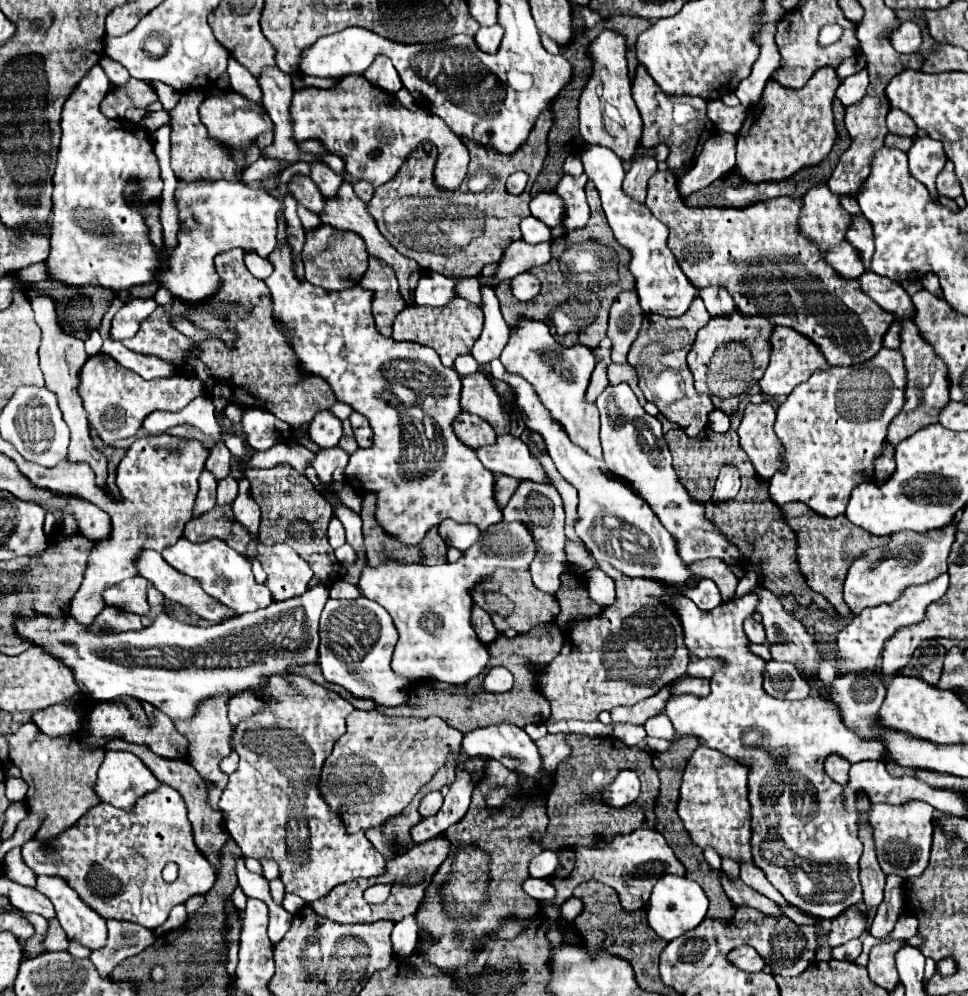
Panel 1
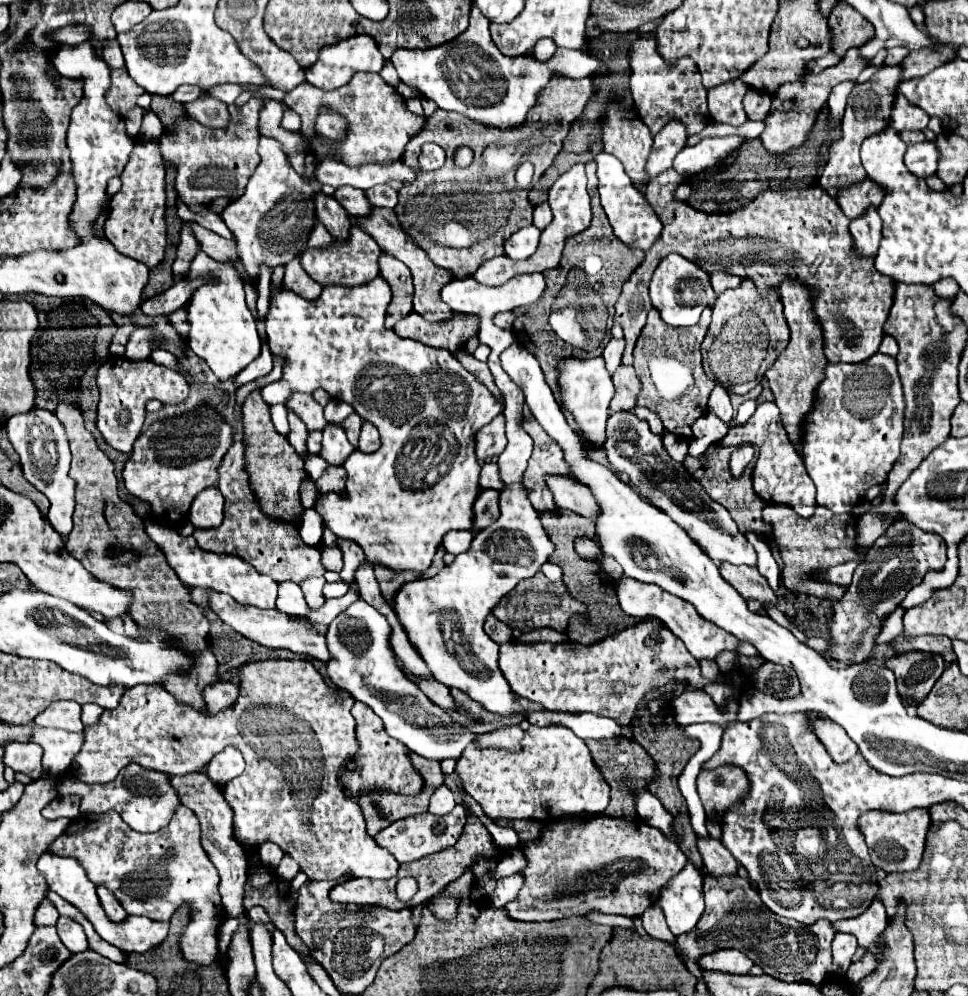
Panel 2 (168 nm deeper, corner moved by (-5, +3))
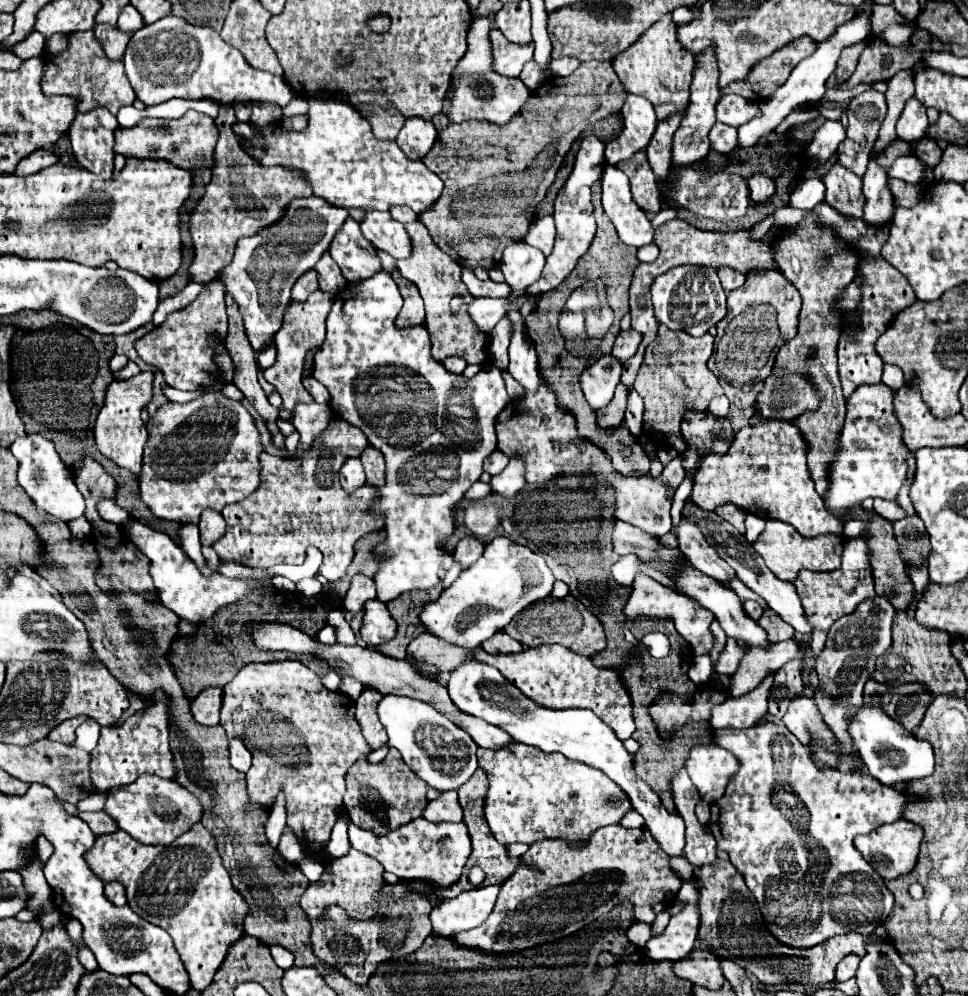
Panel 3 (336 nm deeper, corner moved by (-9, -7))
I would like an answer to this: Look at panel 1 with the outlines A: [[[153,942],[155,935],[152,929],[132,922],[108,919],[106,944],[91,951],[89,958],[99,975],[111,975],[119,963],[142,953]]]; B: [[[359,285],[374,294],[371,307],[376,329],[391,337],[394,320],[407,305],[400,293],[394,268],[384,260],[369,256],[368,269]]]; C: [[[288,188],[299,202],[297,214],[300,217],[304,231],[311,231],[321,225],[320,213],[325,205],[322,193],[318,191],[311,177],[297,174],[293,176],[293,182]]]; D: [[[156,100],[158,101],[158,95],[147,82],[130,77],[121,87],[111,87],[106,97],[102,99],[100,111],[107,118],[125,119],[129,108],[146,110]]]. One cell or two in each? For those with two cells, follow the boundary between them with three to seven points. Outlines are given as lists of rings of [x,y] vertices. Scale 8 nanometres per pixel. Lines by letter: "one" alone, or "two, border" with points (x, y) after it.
A: one
B: one
C: two, border (299, 204), (301, 203), (319, 217)
D: one

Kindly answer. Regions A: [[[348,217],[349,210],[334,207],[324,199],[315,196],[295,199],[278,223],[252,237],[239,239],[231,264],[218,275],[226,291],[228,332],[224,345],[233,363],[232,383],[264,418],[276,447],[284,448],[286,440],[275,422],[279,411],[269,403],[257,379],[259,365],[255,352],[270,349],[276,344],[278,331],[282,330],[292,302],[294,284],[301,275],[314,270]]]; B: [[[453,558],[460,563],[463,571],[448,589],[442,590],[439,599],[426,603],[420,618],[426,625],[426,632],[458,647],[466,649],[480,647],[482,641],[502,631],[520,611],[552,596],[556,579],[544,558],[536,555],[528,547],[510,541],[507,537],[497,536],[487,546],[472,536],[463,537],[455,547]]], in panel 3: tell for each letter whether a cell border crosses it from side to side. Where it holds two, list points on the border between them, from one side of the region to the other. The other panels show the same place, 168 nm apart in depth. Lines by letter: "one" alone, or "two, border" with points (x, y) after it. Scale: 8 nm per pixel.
A: two, border (226, 294), (228, 293), (236, 303), (243, 321), (246, 339), (255, 351)
B: two, border (485, 546), (480, 556), (463, 570)

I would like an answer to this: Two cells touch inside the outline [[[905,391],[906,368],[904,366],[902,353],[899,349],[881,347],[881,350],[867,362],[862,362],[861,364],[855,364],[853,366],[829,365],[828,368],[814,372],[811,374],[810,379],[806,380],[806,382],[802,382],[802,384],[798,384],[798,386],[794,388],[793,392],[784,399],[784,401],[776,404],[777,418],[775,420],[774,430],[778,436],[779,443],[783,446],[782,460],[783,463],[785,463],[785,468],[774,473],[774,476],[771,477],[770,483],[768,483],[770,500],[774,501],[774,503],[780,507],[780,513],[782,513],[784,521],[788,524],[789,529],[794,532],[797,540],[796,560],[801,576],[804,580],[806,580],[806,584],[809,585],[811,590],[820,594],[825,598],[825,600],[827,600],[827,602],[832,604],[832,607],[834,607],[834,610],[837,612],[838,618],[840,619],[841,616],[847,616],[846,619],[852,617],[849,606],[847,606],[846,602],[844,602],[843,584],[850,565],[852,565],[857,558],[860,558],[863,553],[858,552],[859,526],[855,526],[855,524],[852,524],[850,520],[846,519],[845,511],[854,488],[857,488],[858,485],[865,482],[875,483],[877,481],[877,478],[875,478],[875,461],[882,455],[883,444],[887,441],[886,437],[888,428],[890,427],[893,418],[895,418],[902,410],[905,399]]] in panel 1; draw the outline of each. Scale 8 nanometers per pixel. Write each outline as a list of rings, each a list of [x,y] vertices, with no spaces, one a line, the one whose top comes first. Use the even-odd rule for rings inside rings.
[[[881,347],[881,350],[870,358],[867,362],[855,364],[853,366],[832,366],[821,369],[821,371],[811,374],[810,379],[802,384],[798,384],[793,392],[784,399],[784,401],[776,404],[777,418],[775,420],[775,432],[778,436],[779,443],[783,446],[782,460],[785,463],[785,468],[774,473],[771,477],[769,485],[770,500],[774,501],[778,507],[782,507],[788,503],[799,502],[806,504],[812,510],[818,512],[819,515],[834,518],[836,516],[845,515],[845,511],[850,501],[851,493],[854,488],[865,482],[875,483],[875,461],[883,452],[883,444],[886,443],[888,428],[892,423],[893,418],[902,410],[906,391],[906,368],[904,366],[904,359],[899,349],[888,349]]]
[[[799,502],[783,505],[780,507],[780,513],[797,540],[796,560],[806,584],[832,604],[838,618],[841,619],[841,616],[847,616],[846,619],[852,617],[849,606],[844,602],[843,584],[850,565],[863,553],[858,552],[859,526],[855,526],[850,520],[847,520],[846,515],[828,518]]]

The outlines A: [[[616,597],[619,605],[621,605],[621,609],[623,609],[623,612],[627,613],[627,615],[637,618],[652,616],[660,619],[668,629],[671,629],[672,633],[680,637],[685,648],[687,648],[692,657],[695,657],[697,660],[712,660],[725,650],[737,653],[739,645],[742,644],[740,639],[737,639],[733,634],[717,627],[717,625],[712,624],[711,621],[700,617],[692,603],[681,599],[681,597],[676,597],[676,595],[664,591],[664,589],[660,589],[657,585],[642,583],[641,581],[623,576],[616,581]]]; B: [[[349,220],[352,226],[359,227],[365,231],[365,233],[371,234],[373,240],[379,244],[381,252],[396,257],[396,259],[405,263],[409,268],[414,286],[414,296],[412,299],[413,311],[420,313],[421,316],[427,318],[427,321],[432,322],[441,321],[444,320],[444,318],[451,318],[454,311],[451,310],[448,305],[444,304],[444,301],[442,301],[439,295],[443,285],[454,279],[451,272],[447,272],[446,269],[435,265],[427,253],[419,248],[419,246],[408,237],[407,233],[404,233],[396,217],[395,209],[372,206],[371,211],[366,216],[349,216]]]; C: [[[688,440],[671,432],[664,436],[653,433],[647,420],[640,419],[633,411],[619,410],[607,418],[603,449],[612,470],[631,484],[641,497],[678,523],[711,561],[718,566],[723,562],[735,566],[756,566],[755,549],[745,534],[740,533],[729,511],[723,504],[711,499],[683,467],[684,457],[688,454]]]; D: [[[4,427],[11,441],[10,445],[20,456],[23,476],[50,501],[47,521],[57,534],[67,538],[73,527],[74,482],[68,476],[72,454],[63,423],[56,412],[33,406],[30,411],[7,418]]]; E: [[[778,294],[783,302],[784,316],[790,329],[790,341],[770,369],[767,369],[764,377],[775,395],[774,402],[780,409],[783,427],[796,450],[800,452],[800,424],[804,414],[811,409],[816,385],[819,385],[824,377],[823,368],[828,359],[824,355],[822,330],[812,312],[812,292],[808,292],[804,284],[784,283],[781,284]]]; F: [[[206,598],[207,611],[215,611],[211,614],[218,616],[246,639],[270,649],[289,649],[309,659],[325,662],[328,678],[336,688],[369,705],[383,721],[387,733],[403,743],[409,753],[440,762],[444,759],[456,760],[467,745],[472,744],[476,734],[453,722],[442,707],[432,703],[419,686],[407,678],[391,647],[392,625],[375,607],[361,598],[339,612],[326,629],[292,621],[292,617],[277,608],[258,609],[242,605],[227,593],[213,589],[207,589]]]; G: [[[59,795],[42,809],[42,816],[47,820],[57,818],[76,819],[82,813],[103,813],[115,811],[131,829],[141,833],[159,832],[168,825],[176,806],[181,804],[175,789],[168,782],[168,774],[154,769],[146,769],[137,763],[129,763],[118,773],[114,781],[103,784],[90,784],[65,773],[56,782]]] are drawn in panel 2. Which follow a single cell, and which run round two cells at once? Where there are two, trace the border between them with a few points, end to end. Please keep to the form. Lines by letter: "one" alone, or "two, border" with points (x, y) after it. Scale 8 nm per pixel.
A: one
B: one
C: two, border (663, 436), (662, 443), (668, 449), (669, 454), (675, 460), (682, 463)
D: one
E: one
F: two, border (325, 629), (325, 646), (329, 656), (325, 662)
G: two, border (59, 795), (76, 795), (79, 798), (80, 813)

